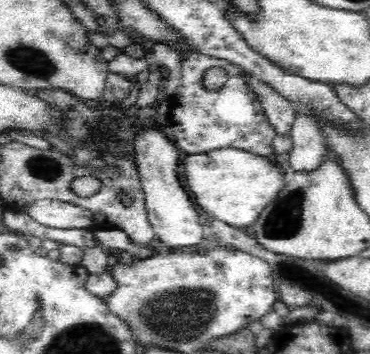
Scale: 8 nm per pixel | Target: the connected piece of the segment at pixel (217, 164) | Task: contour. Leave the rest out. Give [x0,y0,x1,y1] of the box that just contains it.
[184,149,287,226]

